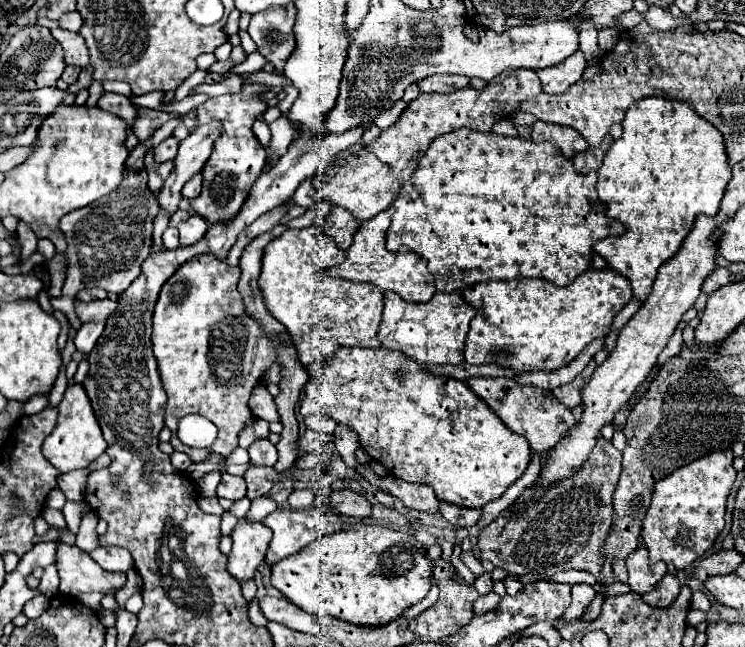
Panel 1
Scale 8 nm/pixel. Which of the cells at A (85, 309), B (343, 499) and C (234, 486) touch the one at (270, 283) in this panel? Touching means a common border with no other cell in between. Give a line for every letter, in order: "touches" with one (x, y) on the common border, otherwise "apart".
A: apart
B: apart
C: apart

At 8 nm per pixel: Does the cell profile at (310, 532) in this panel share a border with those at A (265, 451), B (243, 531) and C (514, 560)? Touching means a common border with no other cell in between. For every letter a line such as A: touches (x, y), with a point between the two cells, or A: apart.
A: apart
B: touches (270, 539)
C: apart

